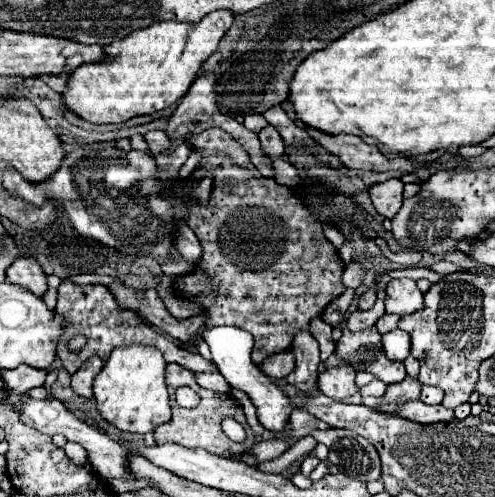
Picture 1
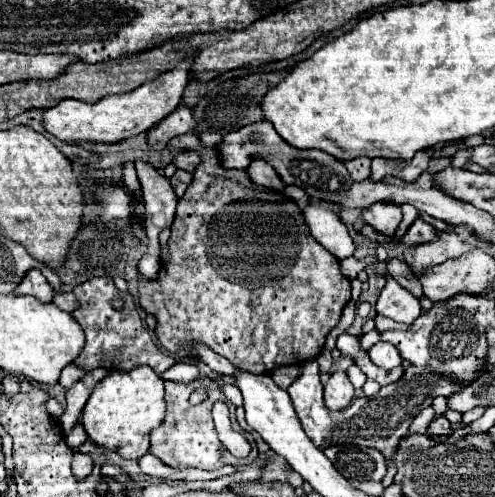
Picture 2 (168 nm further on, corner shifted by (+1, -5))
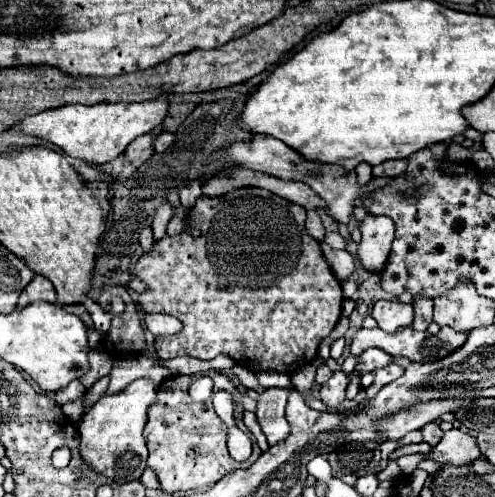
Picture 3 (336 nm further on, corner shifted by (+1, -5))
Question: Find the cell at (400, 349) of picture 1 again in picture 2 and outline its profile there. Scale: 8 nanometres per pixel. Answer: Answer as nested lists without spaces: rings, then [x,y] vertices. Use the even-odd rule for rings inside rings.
[[[378,341],[370,351],[368,355],[372,357],[372,361],[382,367],[382,369],[394,369],[398,365],[402,365],[402,357],[398,353],[398,349],[392,345],[392,343],[386,343],[386,341]]]

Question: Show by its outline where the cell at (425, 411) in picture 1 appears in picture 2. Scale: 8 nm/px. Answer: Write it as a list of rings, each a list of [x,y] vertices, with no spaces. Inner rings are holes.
[[[444,415],[442,417],[436,417],[428,425],[428,433],[430,435],[448,435],[450,433],[450,421]]]

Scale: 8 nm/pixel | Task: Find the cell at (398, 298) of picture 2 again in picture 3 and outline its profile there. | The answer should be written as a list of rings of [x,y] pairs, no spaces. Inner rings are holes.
[[[378,301],[372,307],[372,317],[376,319],[378,327],[386,333],[394,333],[400,327],[408,327],[414,321],[412,305],[398,303],[398,301]]]

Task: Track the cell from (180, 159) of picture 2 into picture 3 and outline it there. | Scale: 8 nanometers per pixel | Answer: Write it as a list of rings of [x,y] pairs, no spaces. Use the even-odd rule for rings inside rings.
[[[256,135],[252,141],[248,143],[236,143],[232,147],[226,149],[226,163],[232,165],[240,165],[240,167],[248,167],[252,171],[260,171],[266,175],[274,175],[278,179],[284,181],[302,181],[308,187],[312,187],[328,205],[328,215],[340,223],[348,223],[354,203],[356,203],[356,195],[360,191],[358,183],[356,183],[356,173],[350,171],[346,173],[340,165],[324,165],[324,163],[316,163],[316,161],[304,161],[302,155],[298,155],[294,149],[290,149],[288,145],[284,145],[278,139],[272,137],[264,137],[264,135]]]

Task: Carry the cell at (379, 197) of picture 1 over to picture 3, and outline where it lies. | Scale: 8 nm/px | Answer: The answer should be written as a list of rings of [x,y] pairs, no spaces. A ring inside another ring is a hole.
[[[368,215],[362,225],[362,241],[358,245],[358,261],[370,273],[380,273],[394,241],[394,221],[388,217]]]

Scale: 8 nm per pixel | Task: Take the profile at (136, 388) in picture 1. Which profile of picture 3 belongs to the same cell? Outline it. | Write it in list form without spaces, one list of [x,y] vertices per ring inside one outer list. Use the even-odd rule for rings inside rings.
[[[138,379],[130,383],[118,395],[100,397],[92,409],[82,415],[78,423],[80,433],[80,455],[90,465],[92,471],[112,479],[112,481],[136,481],[146,469],[148,449],[142,437],[144,425],[148,421],[146,411],[156,401],[158,387],[150,379]]]

